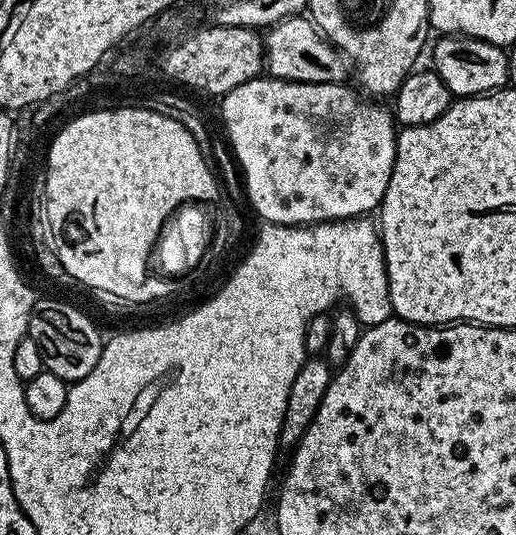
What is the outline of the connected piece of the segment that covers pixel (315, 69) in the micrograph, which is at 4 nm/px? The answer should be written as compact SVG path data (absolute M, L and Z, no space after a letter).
M309 17L286 18L269 27L264 34L264 66L269 77L283 78L289 82L324 84L325 82L345 83L348 59L341 50L322 35Z

